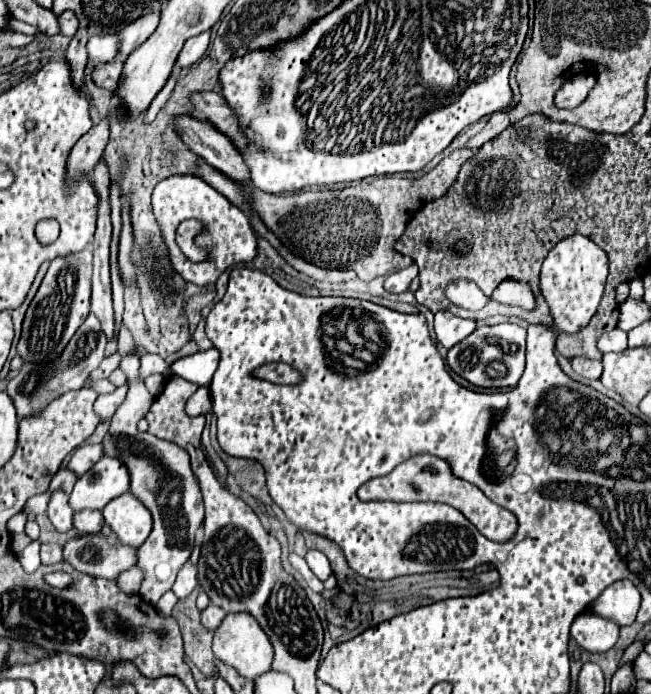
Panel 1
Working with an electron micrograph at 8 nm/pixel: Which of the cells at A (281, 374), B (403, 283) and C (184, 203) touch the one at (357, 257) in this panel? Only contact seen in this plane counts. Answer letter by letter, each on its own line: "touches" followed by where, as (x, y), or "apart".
A: apart
B: touches (397, 269)
C: touches (221, 195)

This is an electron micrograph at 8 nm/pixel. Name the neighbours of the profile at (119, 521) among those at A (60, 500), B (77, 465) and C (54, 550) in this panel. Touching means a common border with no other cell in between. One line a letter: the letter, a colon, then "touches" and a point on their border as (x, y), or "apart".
A: apart
B: apart
C: apart

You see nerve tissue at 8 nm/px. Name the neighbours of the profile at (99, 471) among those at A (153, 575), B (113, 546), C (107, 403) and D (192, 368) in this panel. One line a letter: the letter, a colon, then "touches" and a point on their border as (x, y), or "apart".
A: touches (124, 465)
B: apart
C: apart
D: apart

